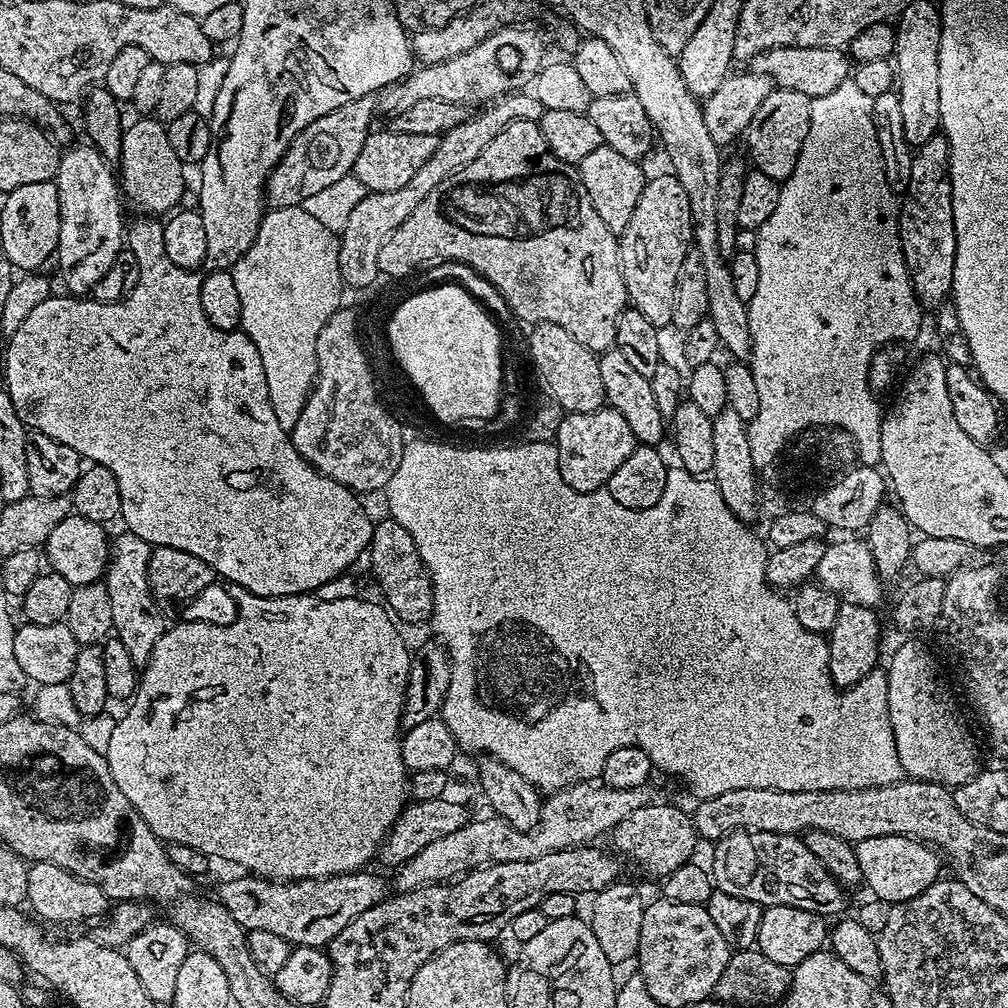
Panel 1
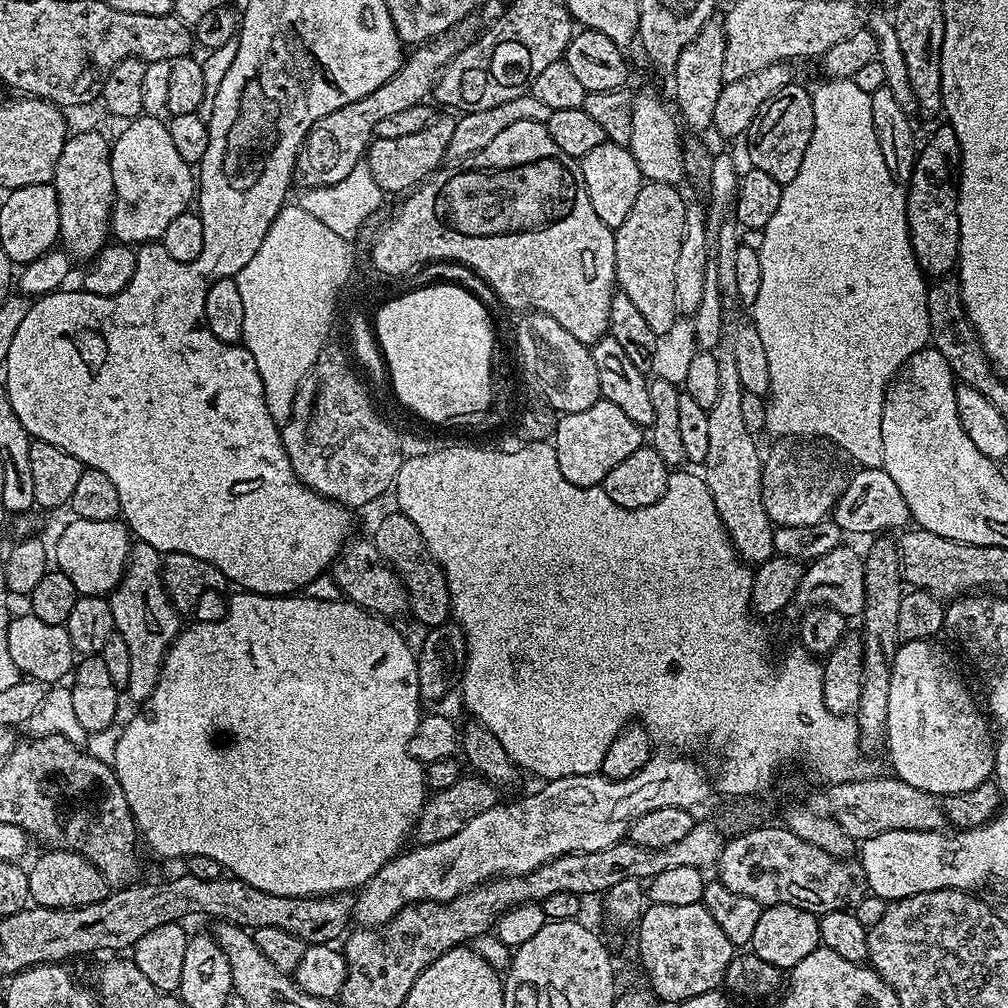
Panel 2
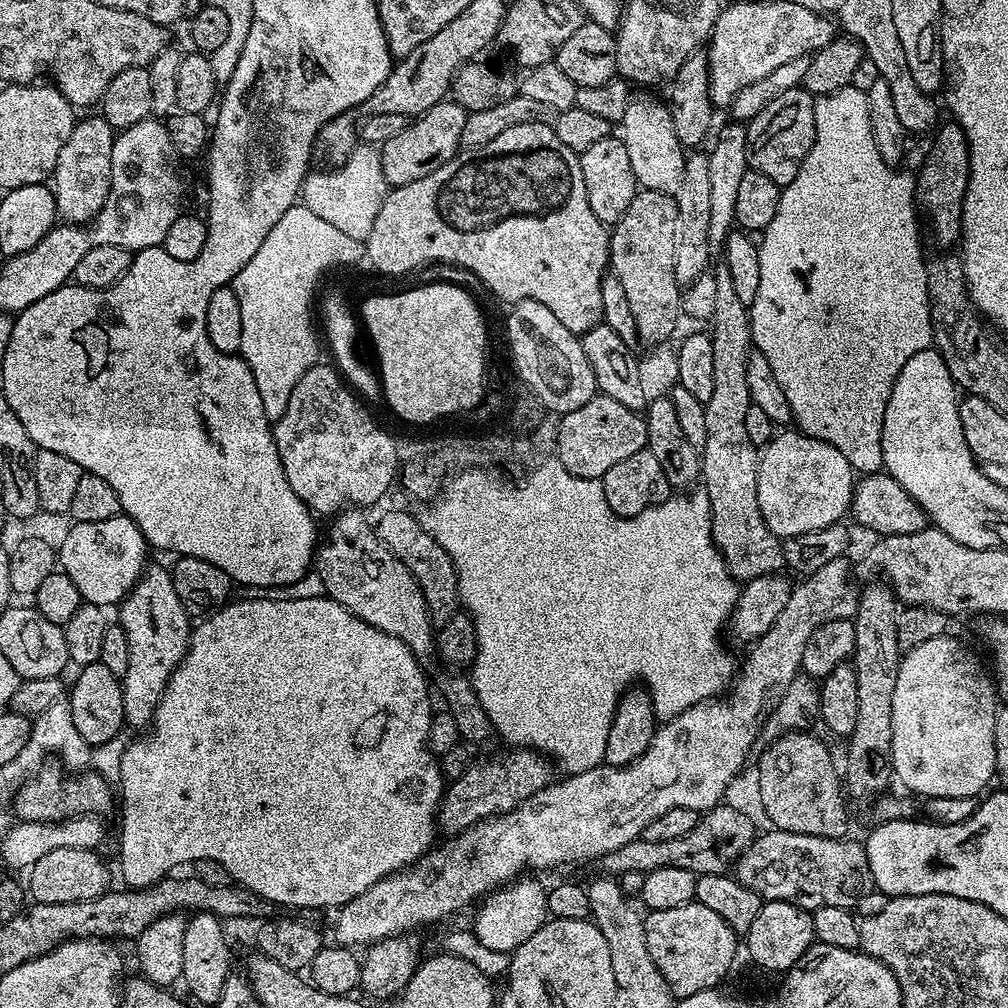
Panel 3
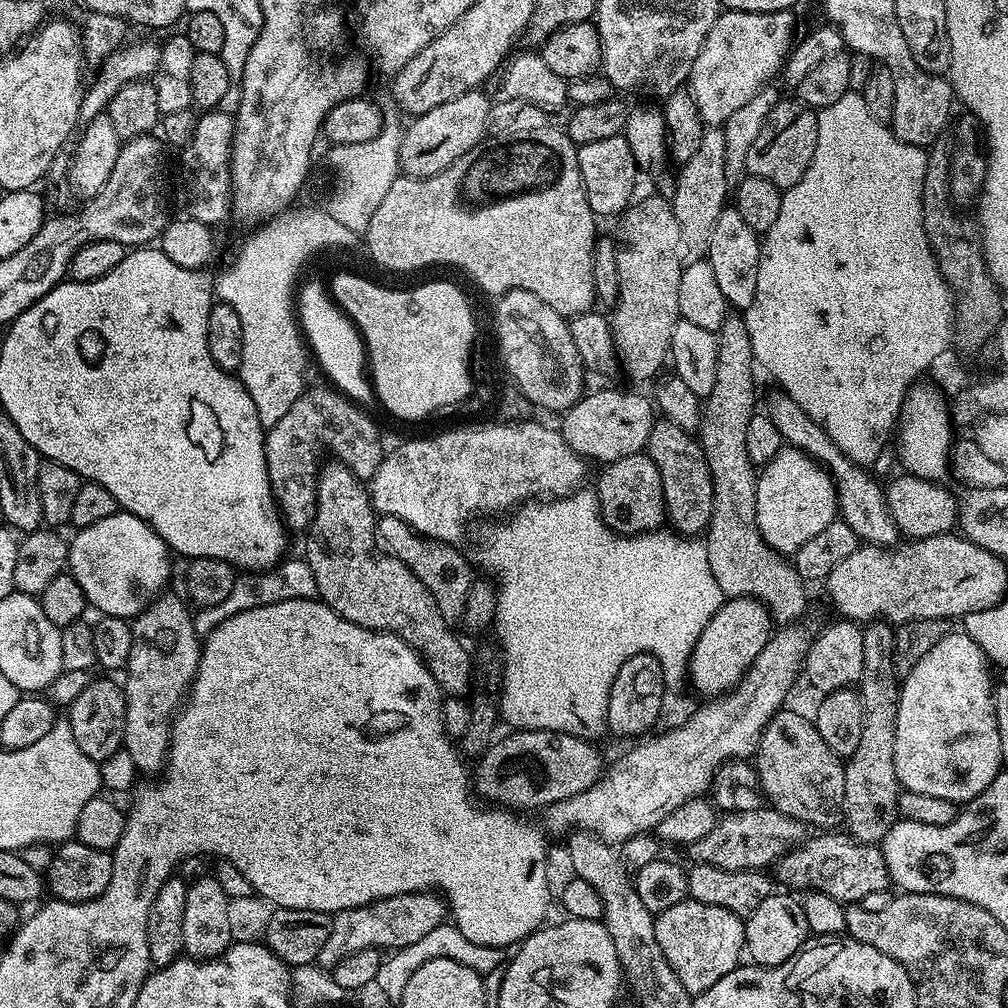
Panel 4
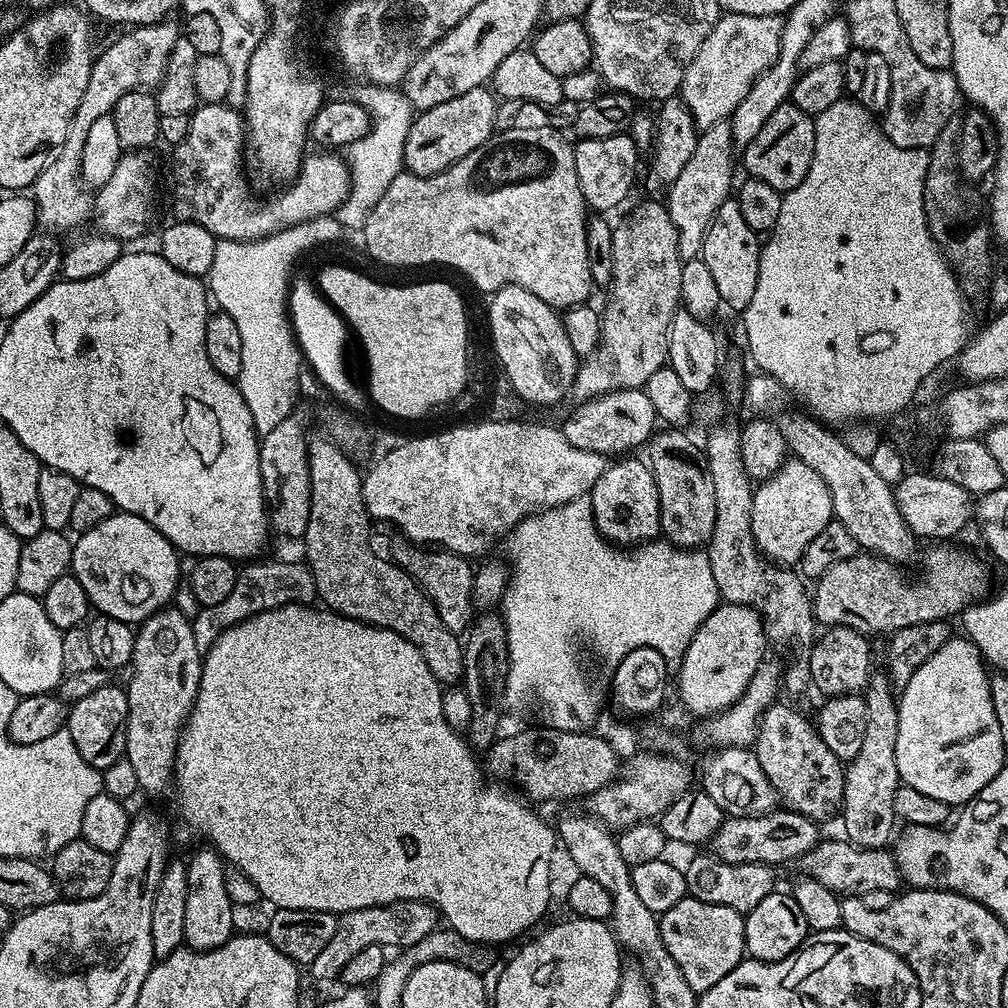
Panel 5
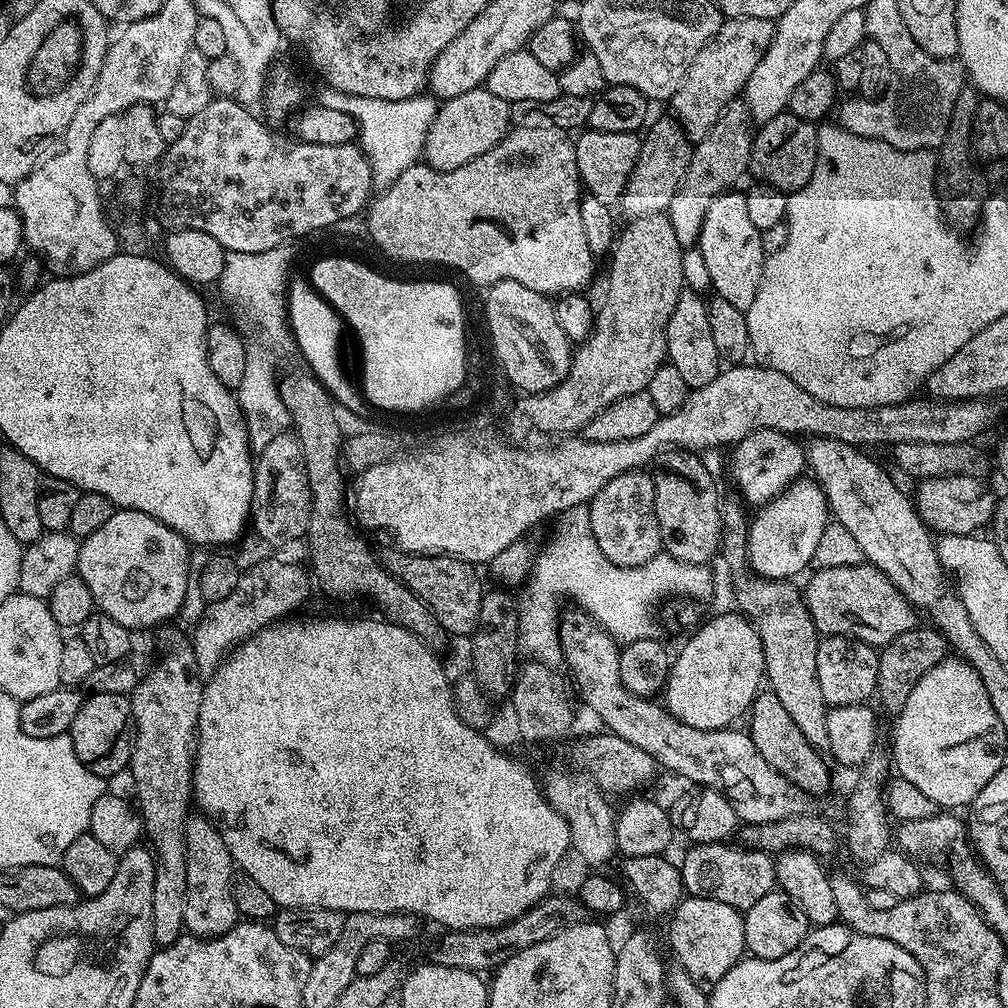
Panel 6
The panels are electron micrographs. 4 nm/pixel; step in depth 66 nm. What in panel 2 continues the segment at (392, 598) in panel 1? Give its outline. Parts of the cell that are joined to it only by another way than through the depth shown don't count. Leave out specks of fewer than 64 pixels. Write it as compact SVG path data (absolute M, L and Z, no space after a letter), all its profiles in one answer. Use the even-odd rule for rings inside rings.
M392 510L389 516L380 520L374 535L376 549L382 554L384 561L396 571L396 575L404 581L408 589L408 612L418 623L428 628L436 628L445 623L450 616L448 602L448 583L444 571L430 554L418 526L410 522L410 518L399 510Z

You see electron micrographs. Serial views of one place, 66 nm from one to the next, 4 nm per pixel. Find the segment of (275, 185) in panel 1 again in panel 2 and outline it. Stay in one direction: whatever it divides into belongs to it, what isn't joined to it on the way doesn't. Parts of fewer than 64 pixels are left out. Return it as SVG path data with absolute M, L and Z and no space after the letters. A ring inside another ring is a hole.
M471 19L462 20L452 31L437 36L426 44L413 47L400 69L389 80L382 82L378 90L366 94L366 98L358 98L358 102L350 102L350 106L342 106L342 110L334 110L334 114L326 114L326 118L319 120L300 148L296 159L295 183L301 184L300 188L305 190L334 186L335 183L342 182L365 159L368 145L376 135L379 120L397 110L423 104L432 96L432 88L436 85L436 77L440 75L440 71L477 35L478 28L472 23Z

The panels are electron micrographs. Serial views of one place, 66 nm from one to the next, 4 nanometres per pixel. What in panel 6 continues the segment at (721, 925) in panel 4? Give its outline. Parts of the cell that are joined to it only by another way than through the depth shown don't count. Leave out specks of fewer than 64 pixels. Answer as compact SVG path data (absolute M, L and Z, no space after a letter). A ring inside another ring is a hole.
M685 895L680 905L670 913L668 924L668 944L672 947L675 963L694 978L694 982L701 986L716 984L745 955L744 947L744 917L741 909L734 906L726 906L726 902L714 902L714 898L698 898Z

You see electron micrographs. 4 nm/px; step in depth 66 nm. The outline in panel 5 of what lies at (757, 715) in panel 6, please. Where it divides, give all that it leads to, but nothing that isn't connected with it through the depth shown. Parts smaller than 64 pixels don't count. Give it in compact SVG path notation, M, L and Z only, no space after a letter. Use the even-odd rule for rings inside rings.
M774 702L764 711L760 719L760 729L756 732L754 751L766 778L770 780L776 791L779 803L789 812L797 812L808 816L811 820L823 822L827 816L841 811L844 803L844 774L845 765L822 742L820 733L816 731L813 723L800 712L795 712L788 704Z

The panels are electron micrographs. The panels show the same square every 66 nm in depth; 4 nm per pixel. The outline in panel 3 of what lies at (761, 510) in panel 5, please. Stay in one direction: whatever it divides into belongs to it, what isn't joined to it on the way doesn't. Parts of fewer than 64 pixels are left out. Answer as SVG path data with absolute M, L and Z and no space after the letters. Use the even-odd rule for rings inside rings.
M790 430L777 431L759 453L758 510L762 510L766 526L775 536L787 538L841 523L852 506L854 469L850 462L842 450L824 440L799 430L786 431Z

